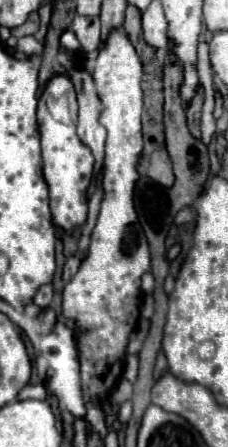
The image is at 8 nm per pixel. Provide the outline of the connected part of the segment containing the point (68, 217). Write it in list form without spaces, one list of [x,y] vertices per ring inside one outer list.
[[[53,79],[49,81],[47,91],[41,95],[39,107],[37,107],[41,149],[43,149],[43,173],[45,173],[45,181],[49,187],[49,207],[51,207],[53,225],[61,227],[65,233],[73,233],[75,227],[79,227],[87,221],[87,203],[89,203],[87,189],[93,179],[95,159],[91,155],[91,149],[79,141],[75,123],[65,125],[65,123],[55,121],[49,115],[49,111],[45,107],[45,97],[51,91],[51,83],[53,83]]]

